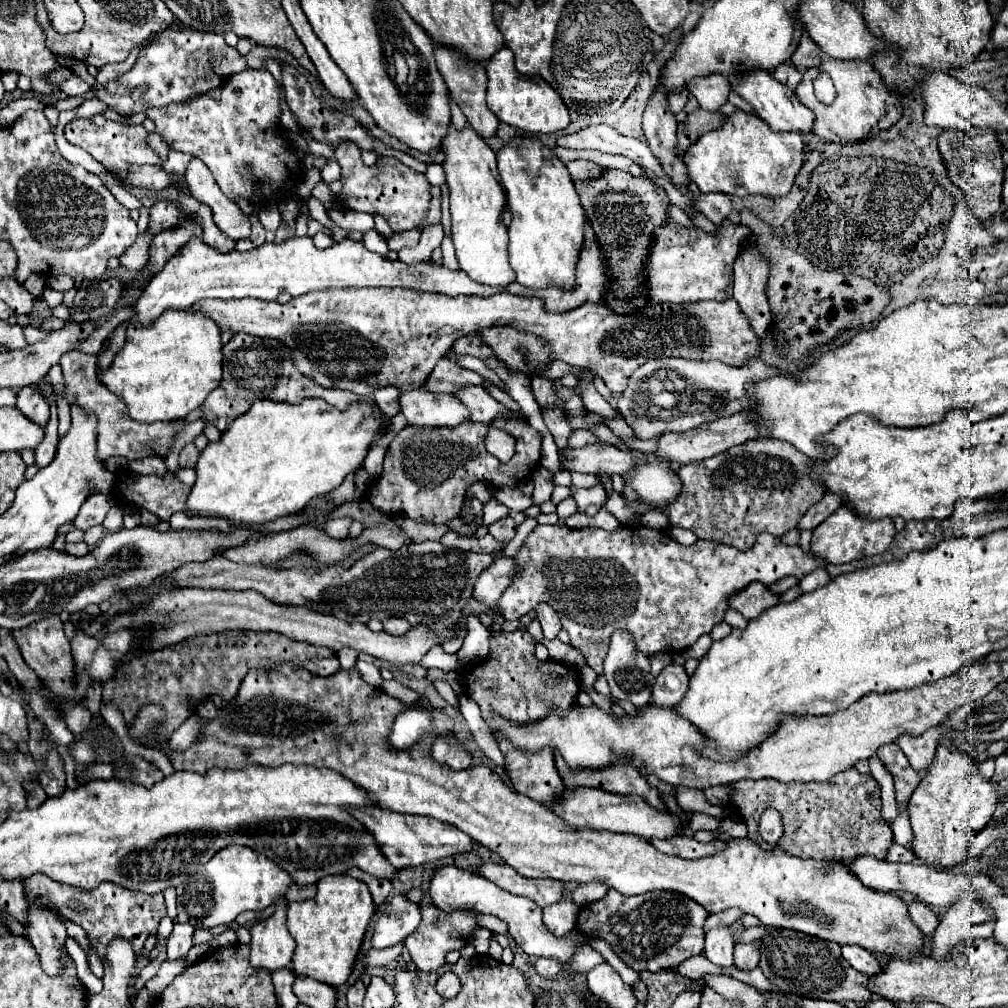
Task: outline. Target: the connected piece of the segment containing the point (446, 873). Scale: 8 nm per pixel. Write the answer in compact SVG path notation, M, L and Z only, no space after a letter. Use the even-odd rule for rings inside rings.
M441 866L433 872L431 878L431 886L429 886L429 894L431 900L437 908L441 908L443 912L455 912L459 908L469 908L469 910L477 910L481 914L493 914L497 918L501 918L503 922L507 922L509 926L509 934L515 938L515 942L521 946L521 950L529 956L545 956L545 958L557 958L563 964L571 958L575 946L579 942L585 940L585 936L577 936L577 930L573 930L573 934L565 940L555 938L543 924L543 912L537 904L533 904L531 900L525 900L521 896L513 896L505 890L501 890L497 884L493 884L491 880L479 876L475 870L467 870L467 868L457 868L457 866Z

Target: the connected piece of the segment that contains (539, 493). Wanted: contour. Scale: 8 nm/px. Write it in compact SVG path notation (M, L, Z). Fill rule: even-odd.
M537 466L531 474L533 484L535 484L535 492L533 492L533 504L541 506L543 502L547 502L551 498L553 492L553 480L551 480L551 472L545 470L543 466Z

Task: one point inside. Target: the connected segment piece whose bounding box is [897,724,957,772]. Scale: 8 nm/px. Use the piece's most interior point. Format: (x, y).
(920, 750)

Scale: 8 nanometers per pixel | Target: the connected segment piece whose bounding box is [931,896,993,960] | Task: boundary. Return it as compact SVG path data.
M965 896L965 900L959 900L945 912L933 932L931 956L935 960L947 960L961 942L975 936L989 938L991 934L993 922L989 920L989 912L985 912L977 900L969 900L969 896Z

